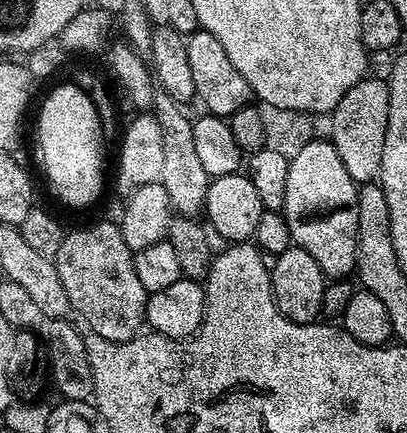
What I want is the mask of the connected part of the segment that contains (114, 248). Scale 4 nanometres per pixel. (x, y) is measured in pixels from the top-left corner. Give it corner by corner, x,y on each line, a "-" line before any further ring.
117,222
67,230
52,262
73,314
78,314
93,334
113,343
126,343
143,330
148,293
136,277
134,252
128,249

